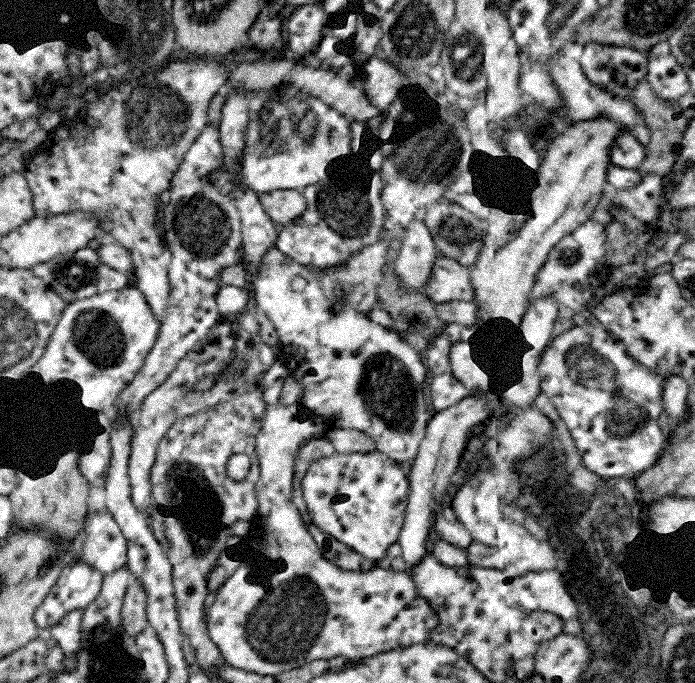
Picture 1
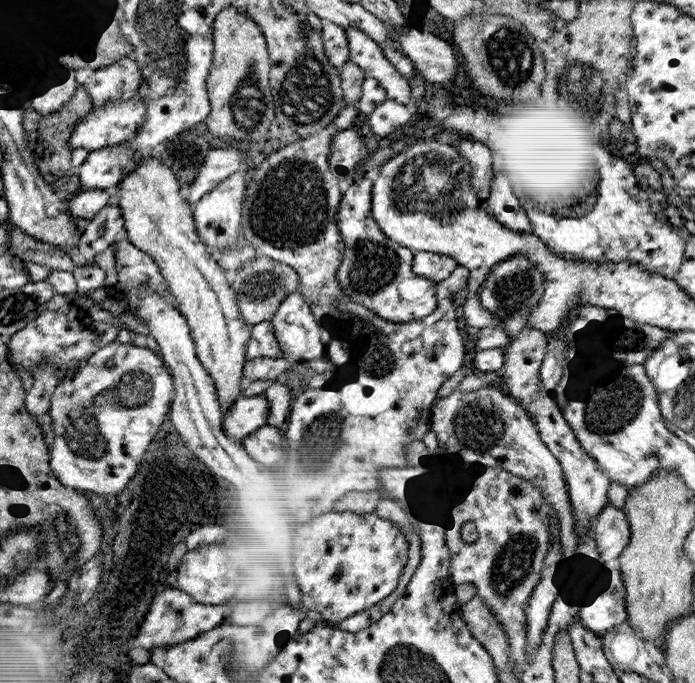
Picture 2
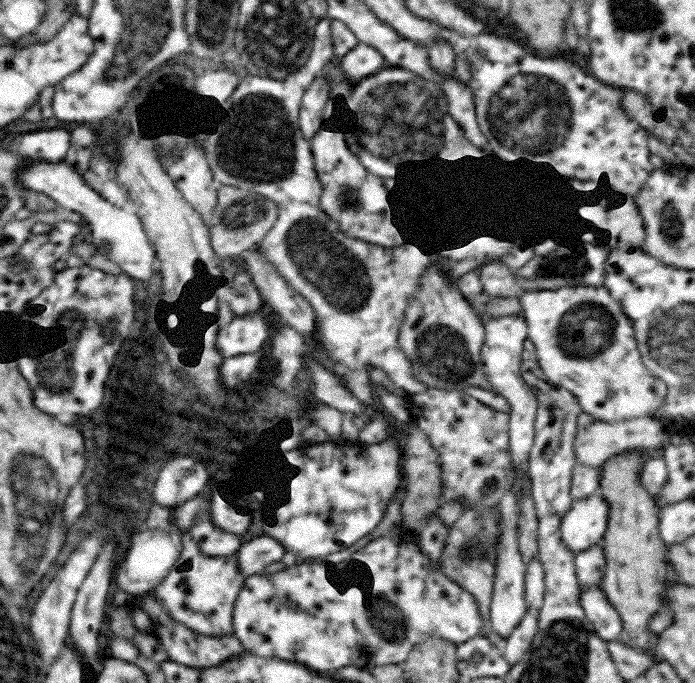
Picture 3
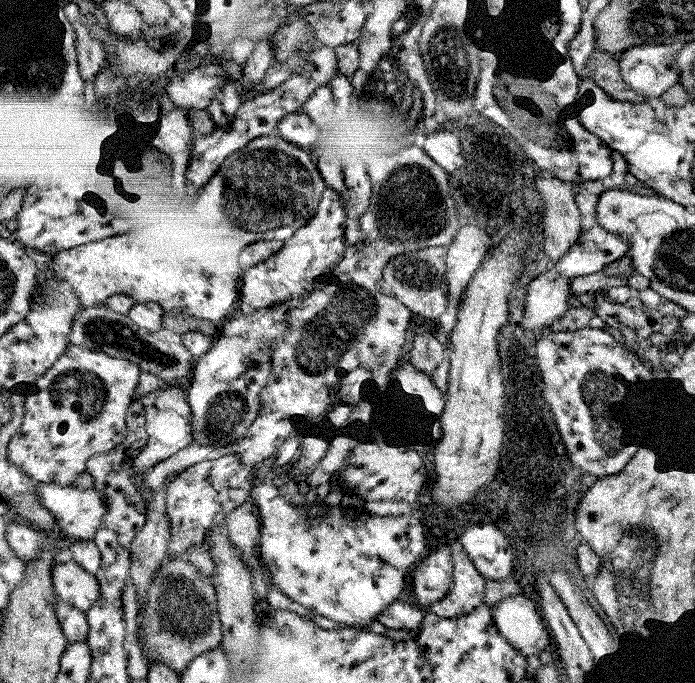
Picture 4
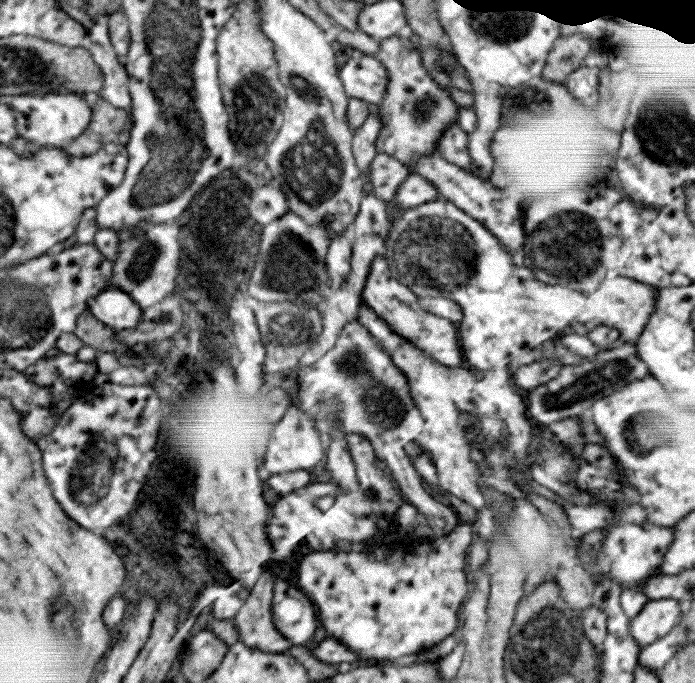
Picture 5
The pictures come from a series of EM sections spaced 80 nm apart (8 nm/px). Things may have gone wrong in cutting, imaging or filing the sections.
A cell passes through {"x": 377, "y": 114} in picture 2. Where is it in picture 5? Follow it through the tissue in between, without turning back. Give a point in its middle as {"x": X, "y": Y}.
{"x": 415, "y": 191}

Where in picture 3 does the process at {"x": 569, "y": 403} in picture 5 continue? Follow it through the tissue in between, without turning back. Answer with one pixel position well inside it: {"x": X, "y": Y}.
{"x": 584, "y": 264}

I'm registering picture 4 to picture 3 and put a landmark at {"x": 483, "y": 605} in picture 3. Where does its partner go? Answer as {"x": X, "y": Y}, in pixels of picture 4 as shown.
{"x": 184, "y": 671}

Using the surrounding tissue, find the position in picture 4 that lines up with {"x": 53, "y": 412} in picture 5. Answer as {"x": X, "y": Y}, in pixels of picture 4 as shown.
{"x": 649, "y": 356}

